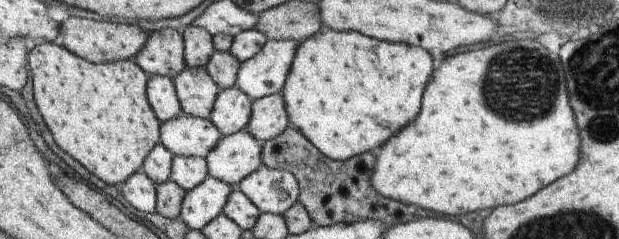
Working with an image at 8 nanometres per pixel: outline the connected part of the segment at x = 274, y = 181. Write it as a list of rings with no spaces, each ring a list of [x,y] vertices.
[[[265,164],[260,166],[258,171],[249,175],[237,187],[252,201],[253,205],[259,207],[261,212],[283,215],[291,205],[294,205],[300,199],[300,186],[294,173],[280,169],[275,170],[274,168],[266,167]]]

